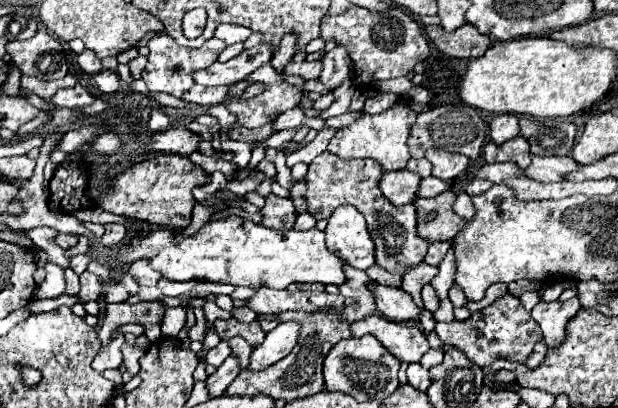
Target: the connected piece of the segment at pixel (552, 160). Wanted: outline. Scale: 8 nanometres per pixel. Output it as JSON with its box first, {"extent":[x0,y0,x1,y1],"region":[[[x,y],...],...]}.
{"extent":[525,156,581,182],"region":[[[531,156],[531,160],[525,172],[539,182],[561,182],[567,174],[581,168],[571,156]]]}

